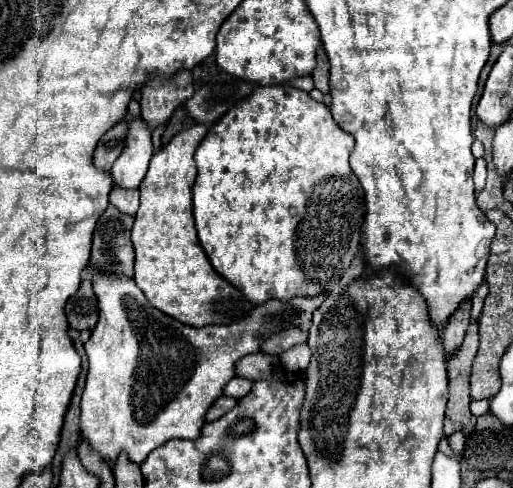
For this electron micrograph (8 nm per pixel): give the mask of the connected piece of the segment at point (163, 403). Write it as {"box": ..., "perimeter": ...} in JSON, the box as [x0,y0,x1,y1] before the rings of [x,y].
{"box":[80,274,328,466],"perimeter":[[[92,274],[92,286],[98,298],[100,318],[90,340],[84,344],[90,368],[82,394],[80,432],[90,448],[98,452],[110,466],[116,462],[120,452],[126,452],[132,462],[142,464],[154,448],[168,440],[196,440],[206,424],[208,408],[222,396],[226,382],[236,376],[236,362],[248,354],[260,352],[262,342],[272,334],[308,324],[312,320],[312,312],[318,310],[328,298],[324,292],[316,298],[292,298],[288,302],[268,300],[254,306],[244,320],[192,328],[178,324],[160,310],[154,310],[132,278],[102,278],[102,274]]]}

